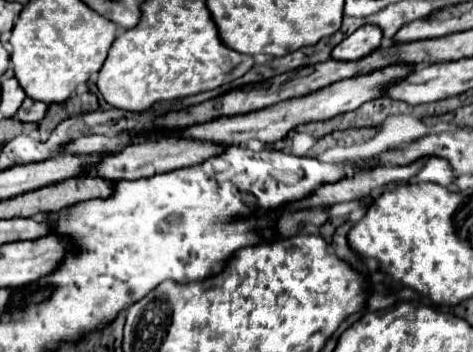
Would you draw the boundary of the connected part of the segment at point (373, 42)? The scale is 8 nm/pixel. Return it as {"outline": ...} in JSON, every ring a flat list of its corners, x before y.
{"outline":[[363,25,359,27,351,37,343,39,331,53,333,59,339,61,355,61,355,59,363,59,365,55,373,53,375,49,379,49,383,39,383,33,379,31,379,27,375,25]]}

